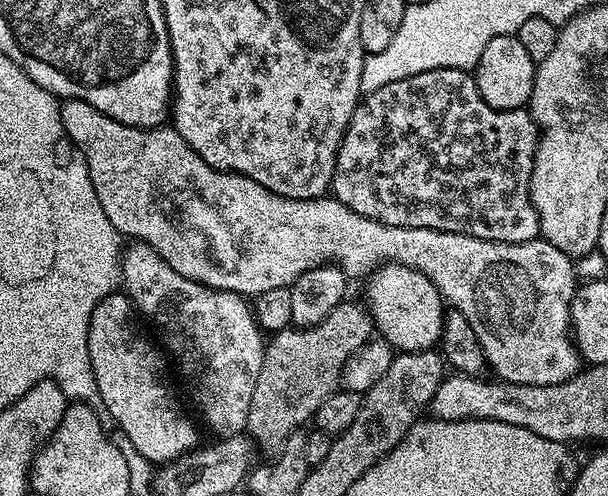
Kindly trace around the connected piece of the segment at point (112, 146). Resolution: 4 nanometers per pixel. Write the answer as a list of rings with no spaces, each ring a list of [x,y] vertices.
[[[64,100],[60,105],[62,114],[62,126],[64,133],[72,140],[72,144],[86,158],[88,163],[88,173],[90,182],[94,186],[94,194],[98,194],[98,202],[102,202],[102,210],[106,210],[106,218],[110,218],[110,226],[114,226],[121,237],[127,238],[132,242],[139,242],[150,246],[159,256],[165,260],[177,272],[186,278],[190,278],[199,284],[205,284],[208,288],[217,288],[219,292],[236,292],[239,296],[245,298],[255,298],[260,296],[268,288],[284,287],[291,289],[292,283],[295,282],[302,274],[306,274],[312,268],[319,268],[324,265],[332,265],[340,268],[349,281],[361,278],[367,278],[381,267],[385,262],[389,264],[404,264],[407,268],[418,270],[434,282],[434,286],[441,290],[447,288],[456,288],[455,303],[466,307],[466,315],[470,326],[474,326],[474,334],[478,334],[478,342],[484,351],[484,358],[487,367],[492,368],[491,375],[497,380],[514,382],[515,384],[525,384],[526,386],[550,386],[558,382],[566,382],[571,376],[581,371],[582,361],[579,352],[576,351],[575,343],[570,335],[570,305],[578,287],[578,276],[574,271],[573,257],[567,256],[558,246],[550,246],[542,238],[531,240],[530,242],[498,242],[497,240],[483,240],[479,236],[467,236],[457,232],[443,232],[442,230],[430,230],[429,228],[407,228],[406,226],[386,226],[382,222],[374,222],[362,214],[346,207],[341,200],[325,194],[319,196],[316,200],[287,200],[285,196],[278,196],[273,192],[266,190],[261,184],[258,184],[246,178],[239,176],[236,172],[219,172],[214,166],[202,162],[190,146],[186,146],[184,139],[176,133],[175,128],[171,126],[161,126],[159,128],[135,128],[126,126],[81,100]]]

